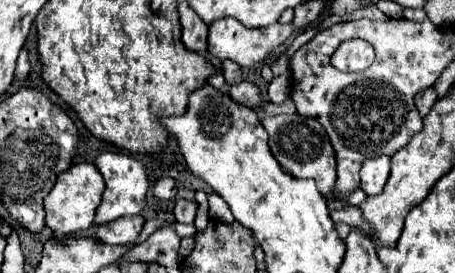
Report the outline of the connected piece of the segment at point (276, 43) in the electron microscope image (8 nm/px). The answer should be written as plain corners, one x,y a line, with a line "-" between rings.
219,19
217,23
209,25
209,55
217,57
217,59
231,59
235,63
239,63
241,67
253,67
261,61
265,61
277,47
281,47
283,43
287,43
291,37
295,35
295,27
289,25
281,25
281,23
273,23
269,27
261,27
261,29
247,29
241,23
237,23
235,19

